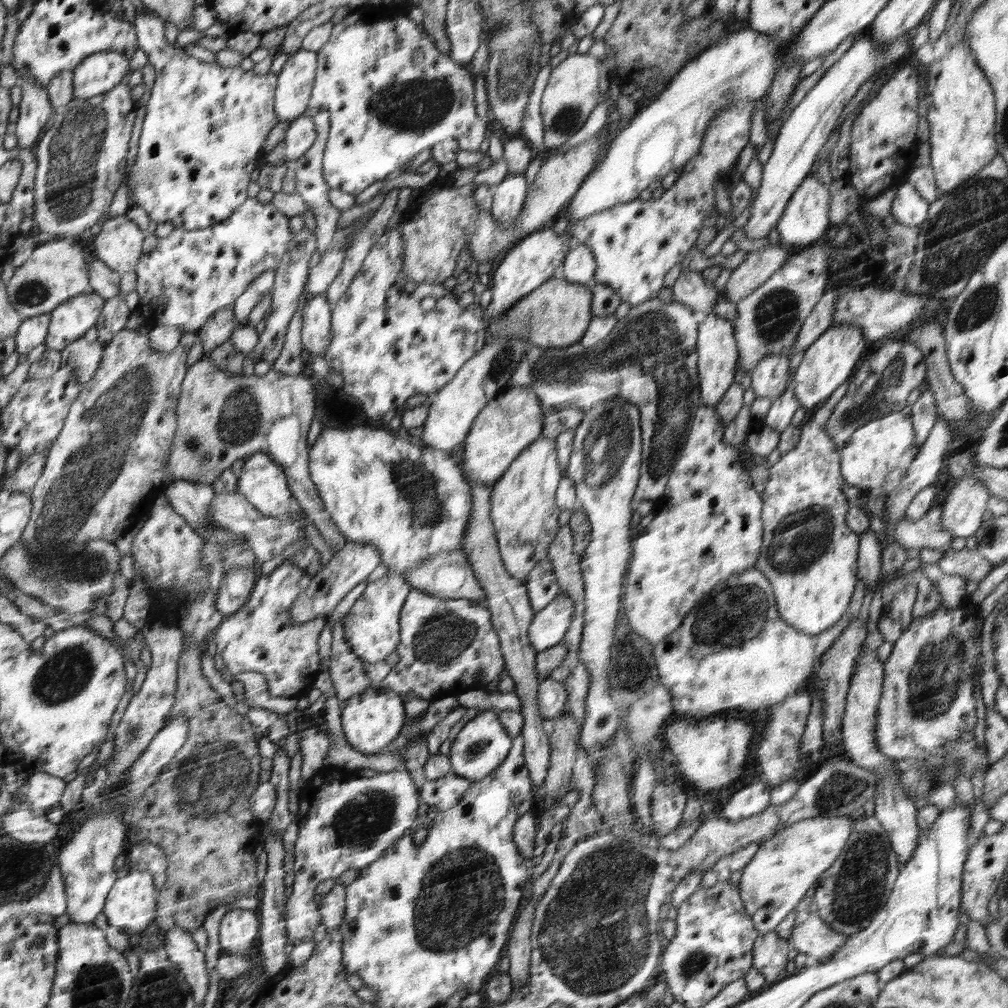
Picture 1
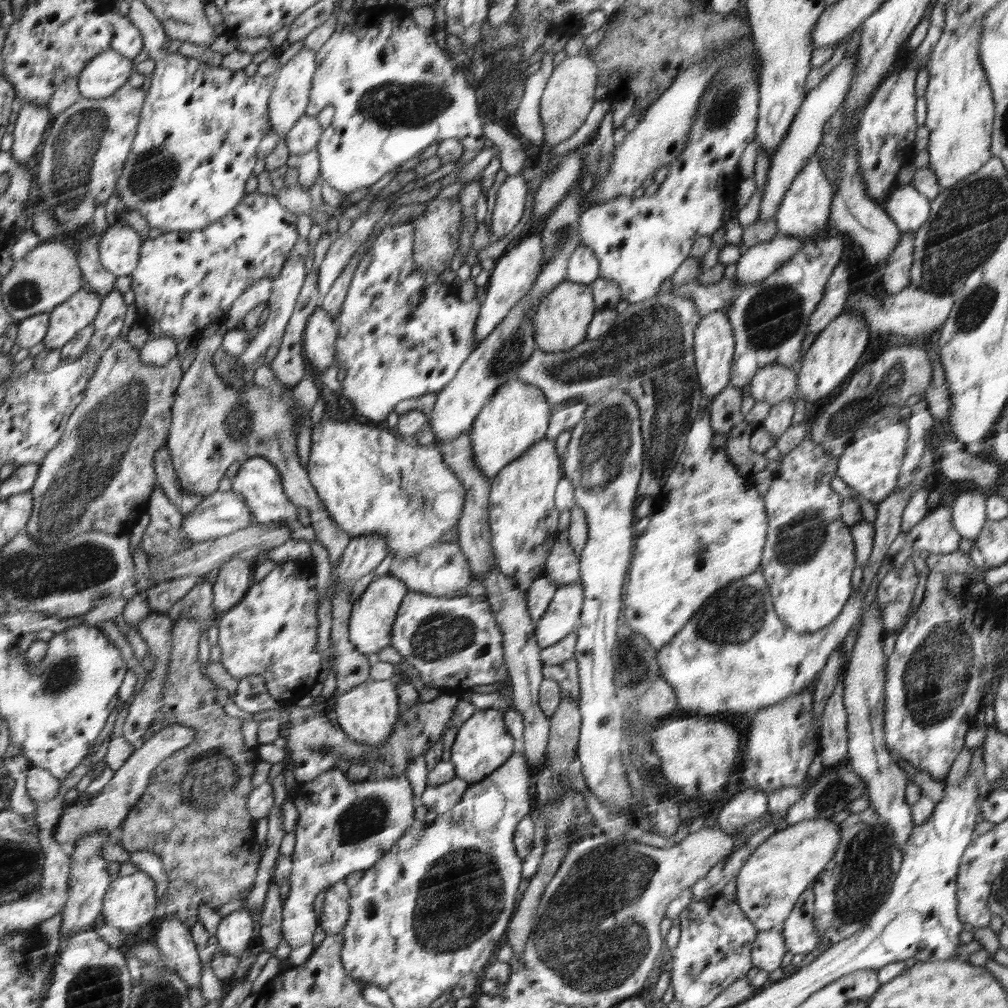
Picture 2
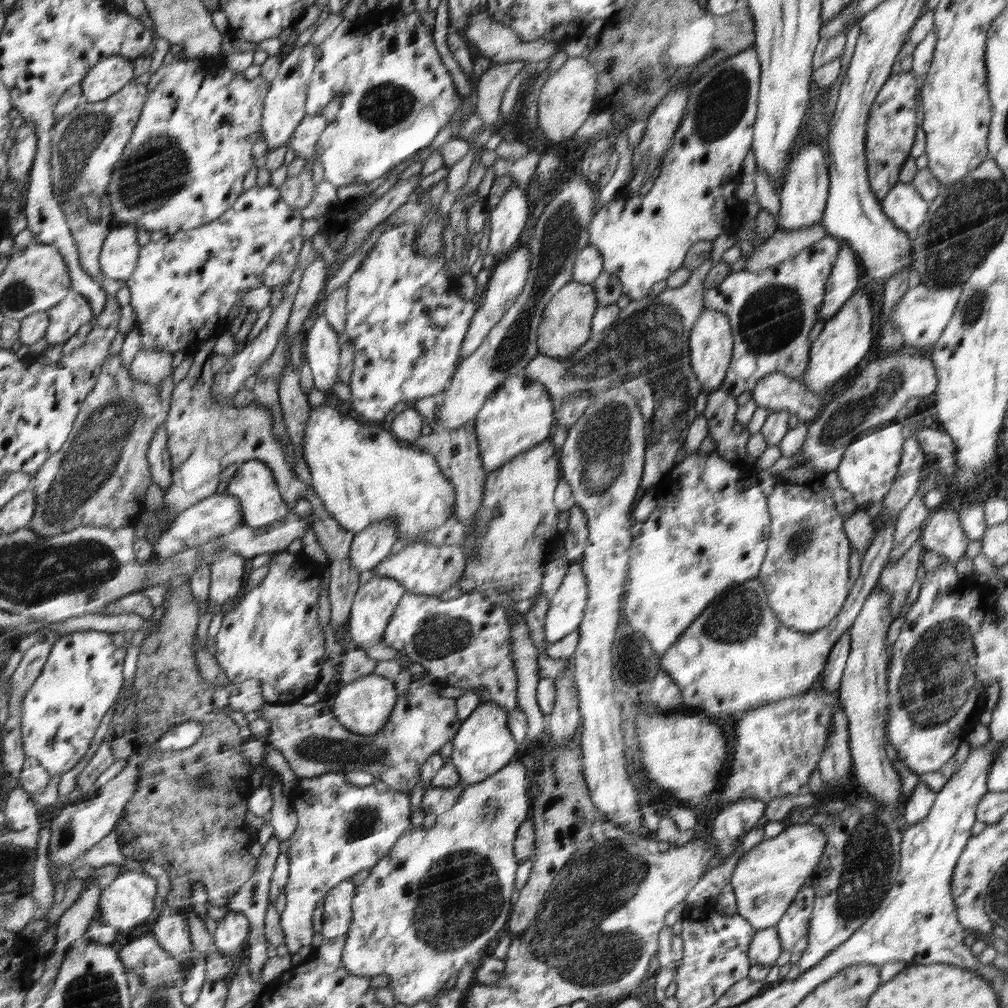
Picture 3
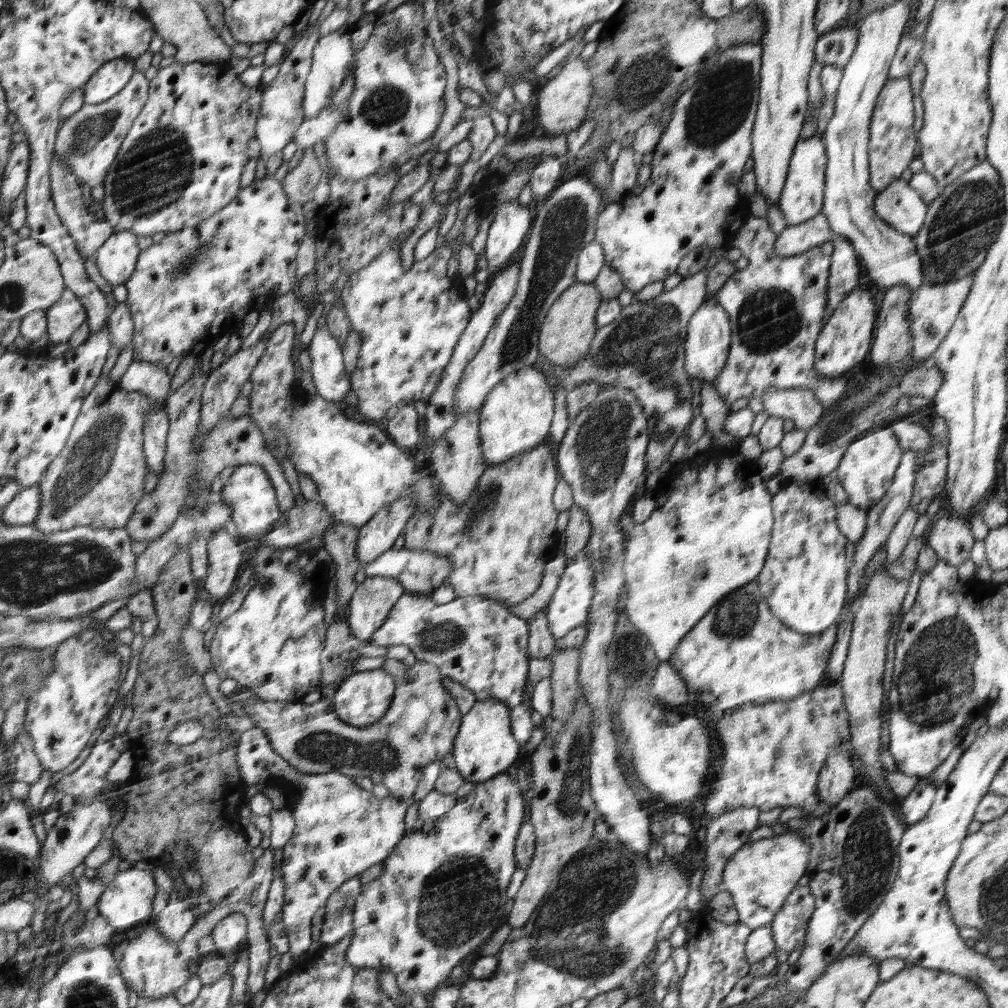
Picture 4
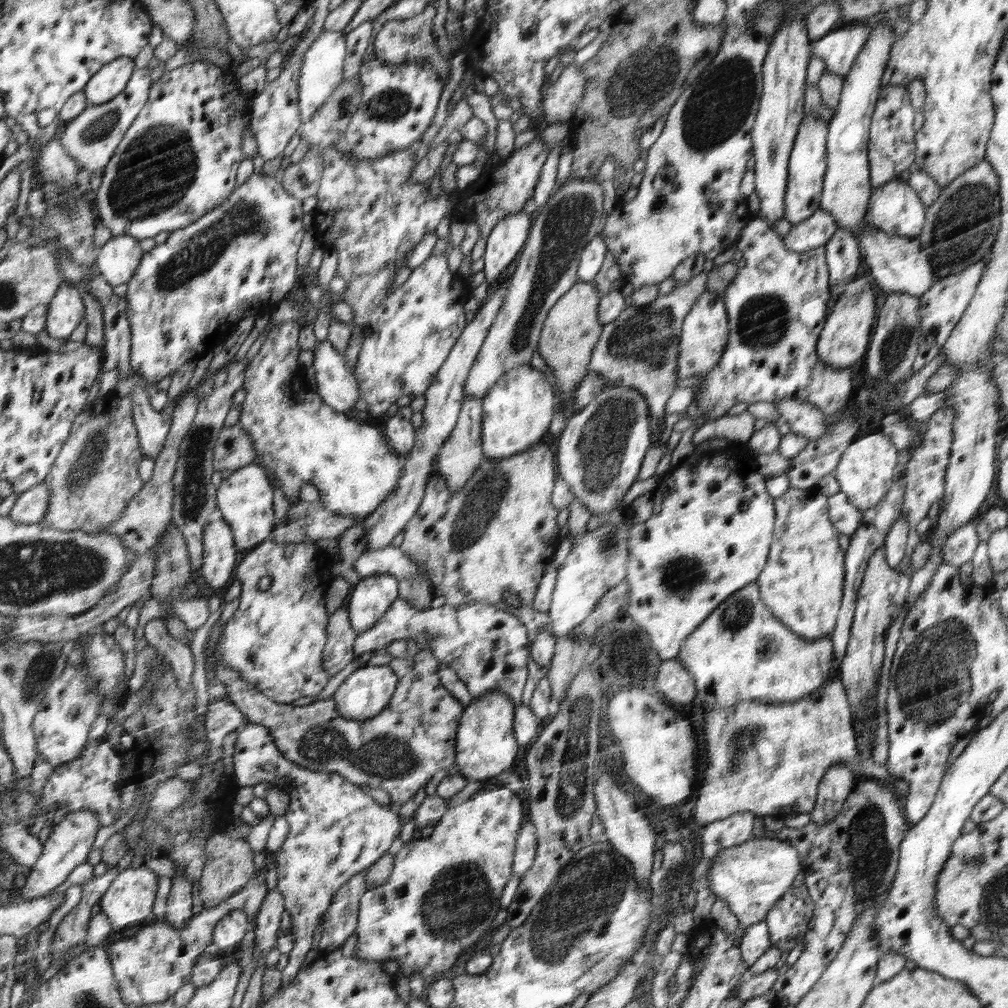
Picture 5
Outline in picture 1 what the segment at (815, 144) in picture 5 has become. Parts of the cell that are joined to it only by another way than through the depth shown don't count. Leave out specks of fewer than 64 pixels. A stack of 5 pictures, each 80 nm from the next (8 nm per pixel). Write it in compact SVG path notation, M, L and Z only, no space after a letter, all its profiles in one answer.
M808 174L800 188L793 195L785 213L777 224L781 243L788 246L800 244L808 247L826 232L830 223L830 194L828 188L815 176Z

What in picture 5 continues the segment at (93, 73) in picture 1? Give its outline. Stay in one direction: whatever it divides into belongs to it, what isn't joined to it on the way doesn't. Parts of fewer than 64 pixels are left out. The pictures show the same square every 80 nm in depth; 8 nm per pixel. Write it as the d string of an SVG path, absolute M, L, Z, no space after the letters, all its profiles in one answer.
M135 57L117 58L100 70L85 88L89 106L106 104L125 92L134 73L137 72Z

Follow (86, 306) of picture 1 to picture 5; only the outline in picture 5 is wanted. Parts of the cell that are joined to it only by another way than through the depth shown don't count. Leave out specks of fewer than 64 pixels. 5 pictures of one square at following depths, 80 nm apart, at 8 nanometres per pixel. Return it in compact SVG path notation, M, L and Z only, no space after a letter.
M64 282L50 306L47 331L52 338L65 342L87 318L84 297L80 290Z

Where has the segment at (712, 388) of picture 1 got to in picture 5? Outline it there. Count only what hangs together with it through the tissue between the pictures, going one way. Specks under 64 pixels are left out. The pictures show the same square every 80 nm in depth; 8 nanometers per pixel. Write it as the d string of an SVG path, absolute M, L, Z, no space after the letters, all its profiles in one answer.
M706 291L697 298L697 304L685 318L682 325L680 356L677 358L677 376L690 378L690 376L702 376L711 371L726 350L728 338L728 321L726 320L726 308L724 298L714 291Z

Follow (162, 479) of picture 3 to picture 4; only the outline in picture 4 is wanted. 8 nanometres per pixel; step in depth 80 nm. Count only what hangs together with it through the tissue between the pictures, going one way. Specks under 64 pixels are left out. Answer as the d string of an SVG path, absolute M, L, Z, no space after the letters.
M154 411L145 418L146 457L149 466L160 476L165 473L166 446L168 442L167 412Z

